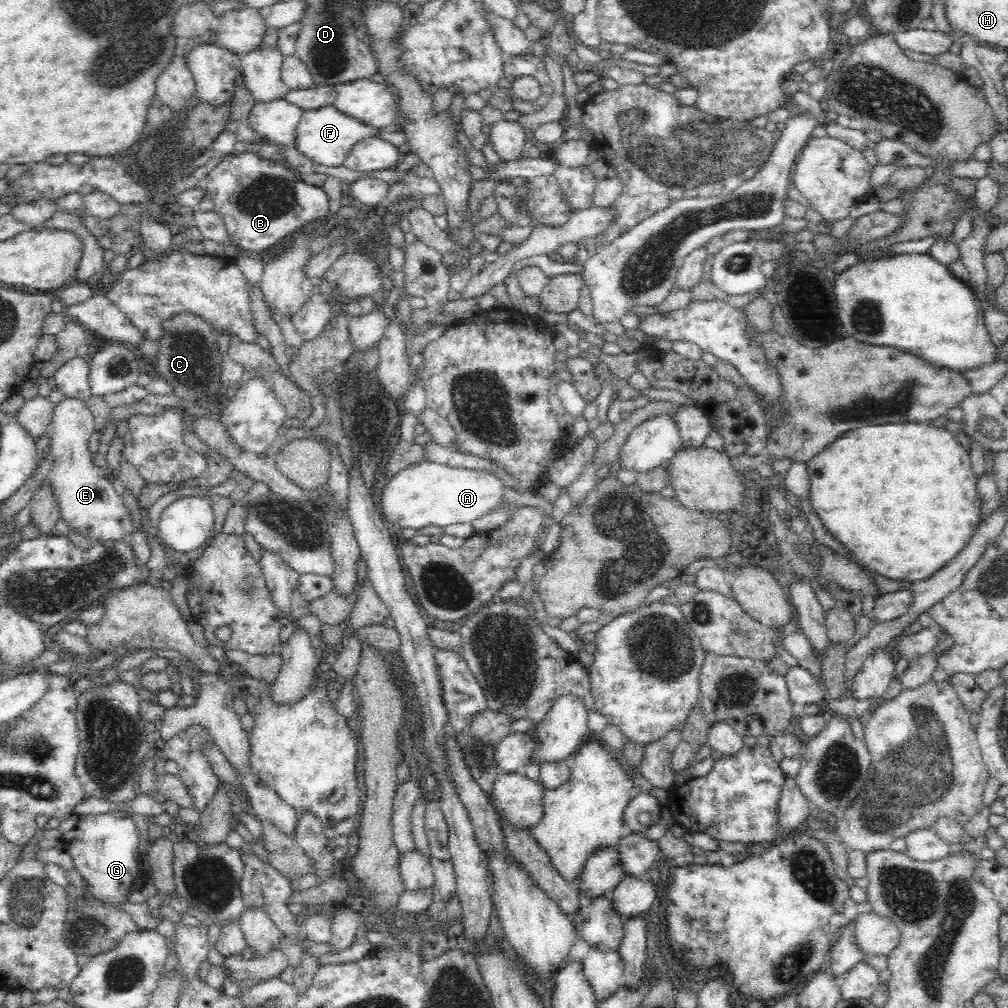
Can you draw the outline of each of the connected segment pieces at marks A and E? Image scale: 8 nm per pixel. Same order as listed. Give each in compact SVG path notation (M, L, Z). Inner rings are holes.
M424 461L389 477L382 490L382 512L394 530L422 526L472 523L504 504L504 483L495 472L454 468L445 463Z
M65 396L54 405L52 423L47 428L50 455L55 464L44 481L49 482L55 492L62 520L89 540L125 538L130 542L132 519L124 507L123 496L116 493L102 469L94 466L88 451L88 438L95 432L95 418L87 402Z

